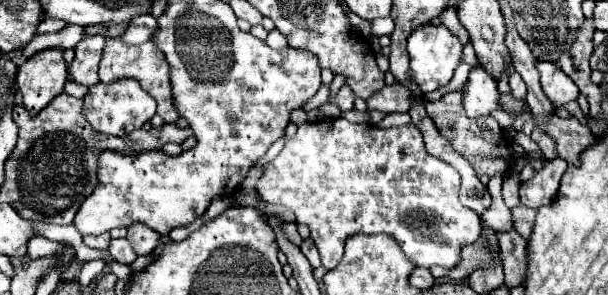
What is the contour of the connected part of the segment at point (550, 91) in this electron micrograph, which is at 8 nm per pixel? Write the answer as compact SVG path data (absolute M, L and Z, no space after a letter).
M537 61L537 69L541 73L543 93L557 109L565 107L569 101L577 101L577 97L579 97L577 85L555 63Z

